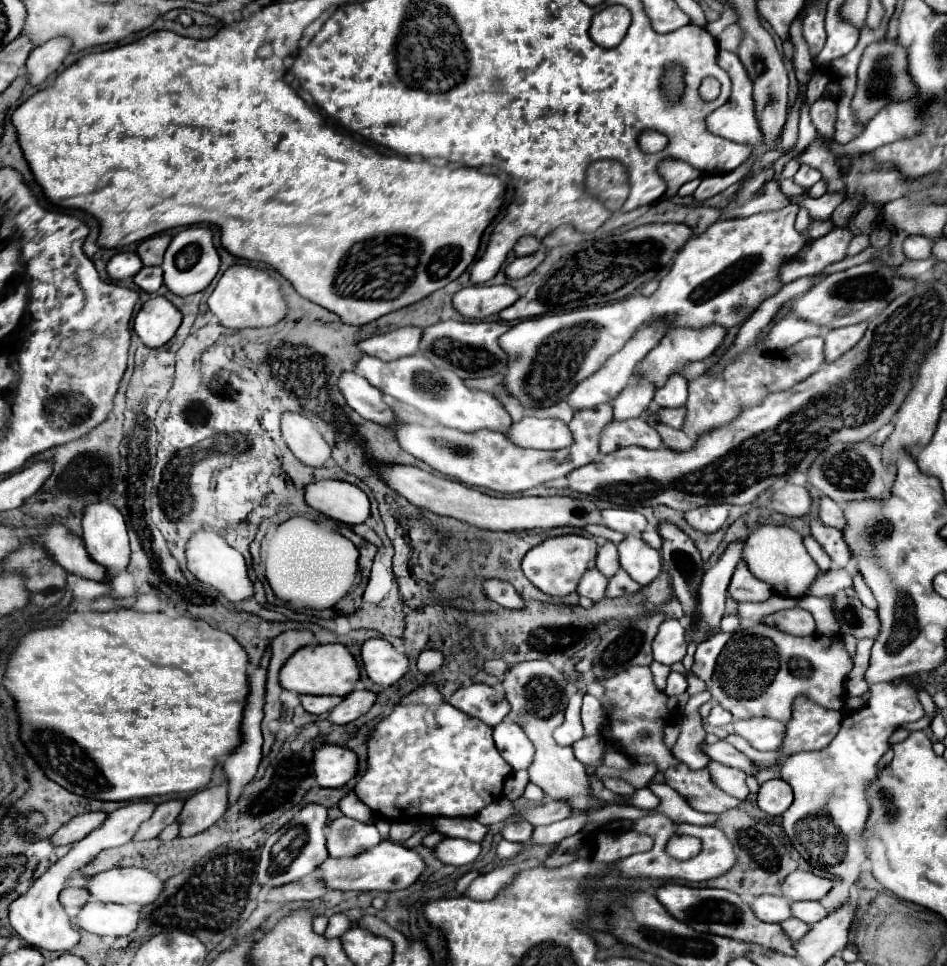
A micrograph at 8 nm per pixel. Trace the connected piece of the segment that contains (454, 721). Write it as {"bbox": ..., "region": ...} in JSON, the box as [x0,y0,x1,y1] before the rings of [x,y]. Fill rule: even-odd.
{"bbox":[354,683,512,823],"region":[[[430,683],[418,687],[416,691],[412,691],[410,695],[406,695],[396,707],[394,711],[378,723],[376,731],[372,733],[370,741],[368,741],[368,767],[362,775],[362,779],[358,779],[354,791],[358,795],[360,801],[364,801],[376,815],[380,815],[382,819],[386,821],[400,821],[400,823],[408,823],[412,819],[416,819],[416,815],[420,817],[476,817],[478,811],[486,805],[490,805],[494,799],[498,799],[502,795],[502,785],[504,785],[504,779],[512,773],[512,767],[500,757],[496,745],[494,745],[494,739],[492,739],[492,729],[488,725],[484,725],[482,721],[478,721],[476,717],[470,717],[458,709],[454,709],[450,703],[446,703],[442,699],[442,695],[438,693],[438,689]]]}

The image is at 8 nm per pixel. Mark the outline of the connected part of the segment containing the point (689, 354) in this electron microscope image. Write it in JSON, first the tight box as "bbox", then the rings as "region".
{"bbox":[640,327,726,387],"region":[[[676,327],[674,331],[670,331],[670,335],[664,335],[660,343],[644,357],[644,361],[640,363],[640,375],[646,381],[652,381],[656,387],[662,387],[666,379],[682,367],[682,363],[706,359],[708,355],[712,355],[722,345],[724,337],[726,331],[722,331],[722,327],[702,327],[702,331],[694,331],[694,327]]]}

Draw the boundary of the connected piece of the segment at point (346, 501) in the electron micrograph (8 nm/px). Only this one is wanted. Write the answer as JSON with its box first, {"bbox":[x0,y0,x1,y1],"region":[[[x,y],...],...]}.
{"bbox":[306,481,370,525],"region":[[[318,481],[306,487],[306,503],[334,521],[356,525],[370,517],[370,501],[366,493],[344,481]]]}

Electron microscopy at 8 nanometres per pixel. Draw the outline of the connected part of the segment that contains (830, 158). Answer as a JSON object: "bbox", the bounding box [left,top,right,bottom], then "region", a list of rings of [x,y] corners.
{"bbox":[798,143,844,191],"region":[[[818,143],[818,145],[810,145],[800,157],[798,161],[804,165],[810,165],[814,169],[818,169],[822,173],[822,179],[828,183],[828,191],[844,191],[844,181],[840,171],[834,165],[834,155],[830,153],[826,143]]]}

